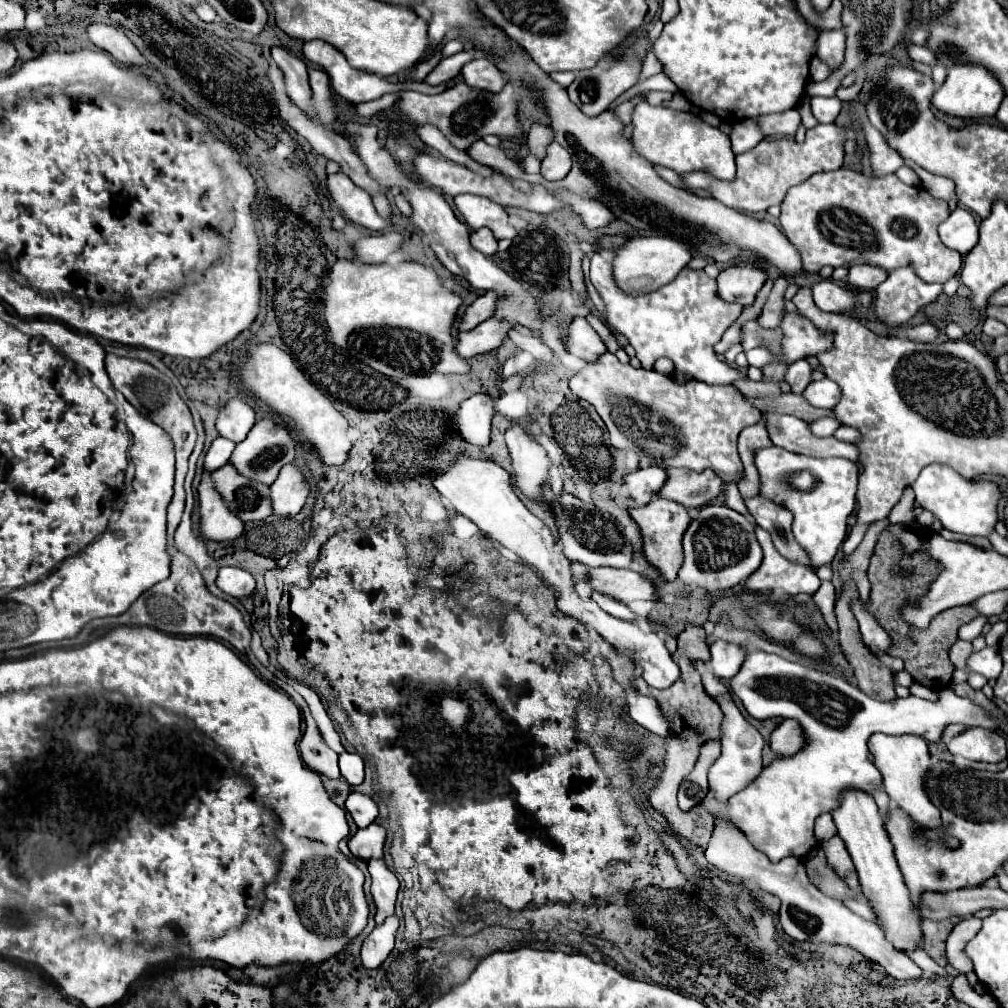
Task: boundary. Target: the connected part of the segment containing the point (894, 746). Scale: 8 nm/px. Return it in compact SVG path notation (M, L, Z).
M874 733L868 741L870 753L874 757L874 765L884 777L884 789L890 795L892 803L896 803L900 809L908 811L910 817L922 825L930 837L940 837L940 813L938 809L930 803L924 791L924 777L926 771L930 769L930 753L928 753L928 743L918 737L918 735L884 735L884 733Z

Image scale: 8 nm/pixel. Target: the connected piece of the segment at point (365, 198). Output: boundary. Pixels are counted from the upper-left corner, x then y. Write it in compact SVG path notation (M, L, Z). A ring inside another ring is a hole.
M334 173L328 177L328 189L332 193L332 199L336 201L336 205L340 207L342 215L352 221L358 223L366 229L372 231L380 231L384 229L386 221L378 215L372 197L368 193L364 193L364 189L360 189L358 185L354 185L350 181L350 177L346 177L346 173Z

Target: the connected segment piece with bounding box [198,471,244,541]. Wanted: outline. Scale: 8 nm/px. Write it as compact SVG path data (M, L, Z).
M204 471L202 483L198 487L200 495L200 515L202 515L202 535L214 541L232 541L242 535L244 523L236 513L230 513L222 495L214 489L212 473Z

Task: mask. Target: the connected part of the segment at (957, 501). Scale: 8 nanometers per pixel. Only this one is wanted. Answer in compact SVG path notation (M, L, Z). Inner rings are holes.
M928 465L920 477L916 479L916 483L912 485L914 493L916 493L916 501L932 511L940 523L956 533L964 533L964 535L980 535L980 537L988 537L996 523L998 523L998 503L1002 499L1000 487L992 481L972 481L972 479L964 479L960 473L956 473L954 469L950 469L948 465Z

